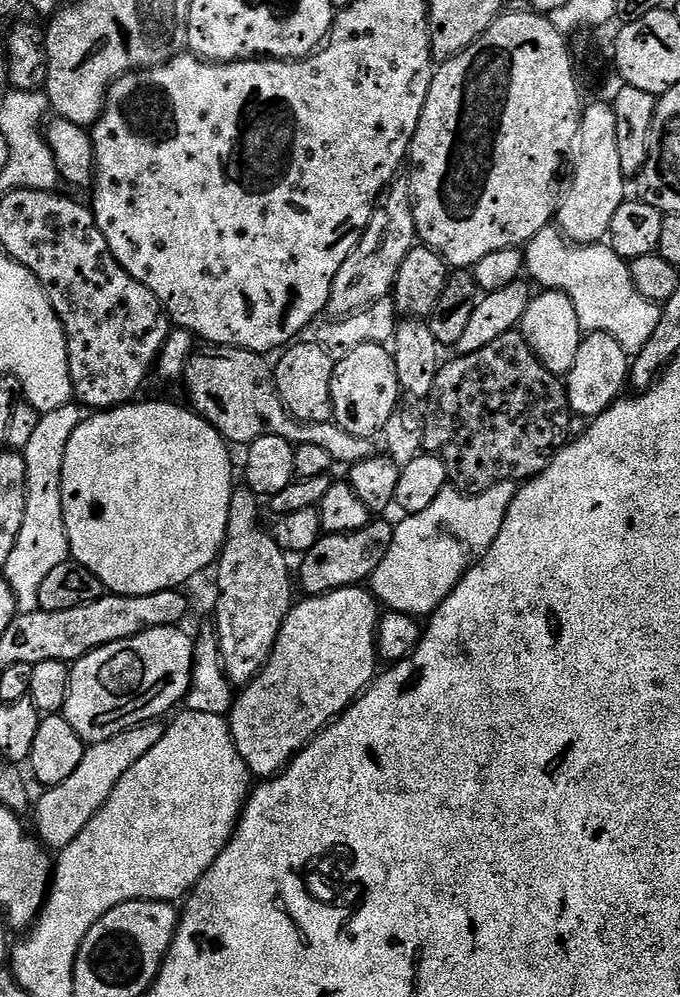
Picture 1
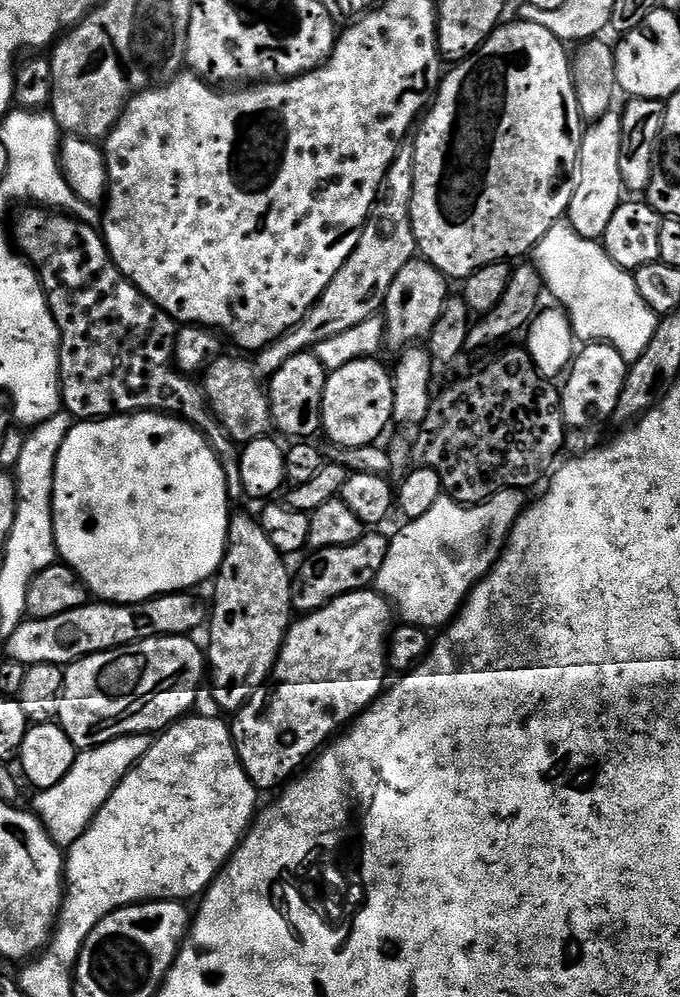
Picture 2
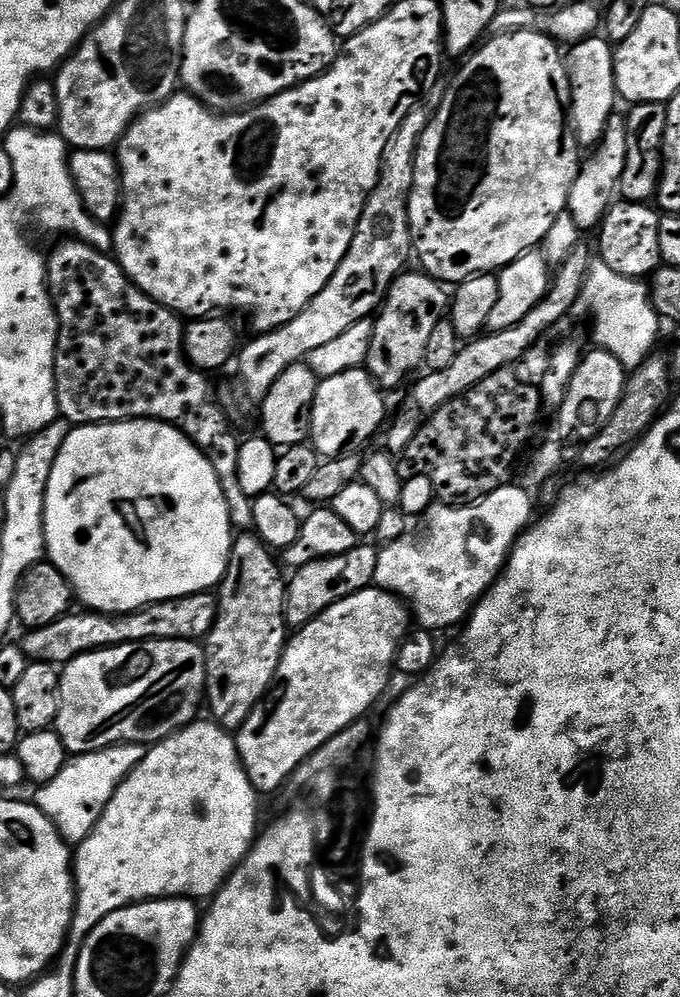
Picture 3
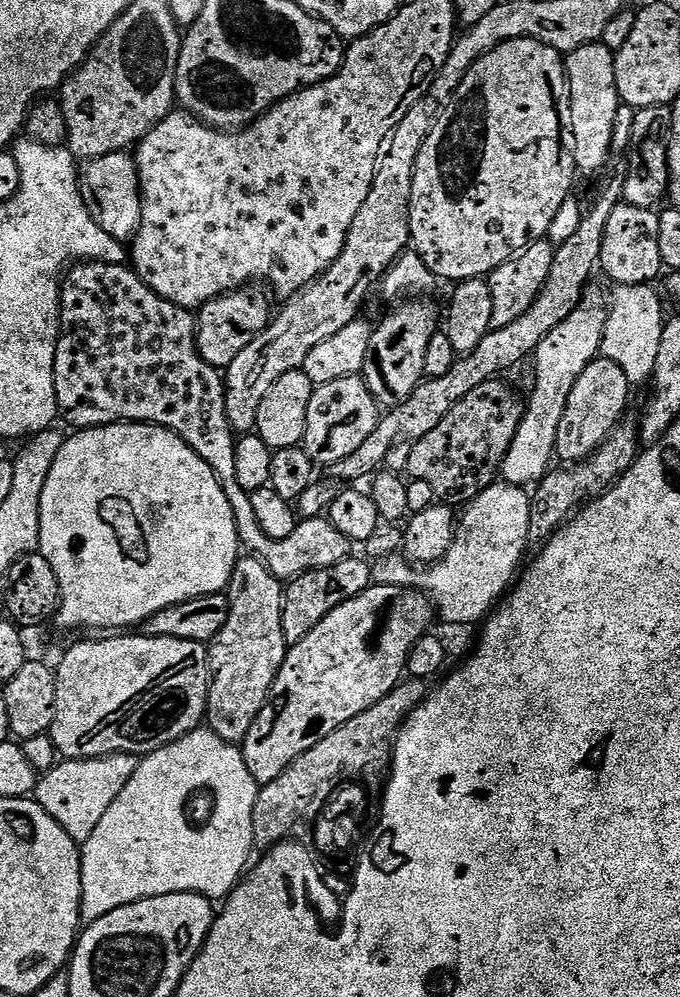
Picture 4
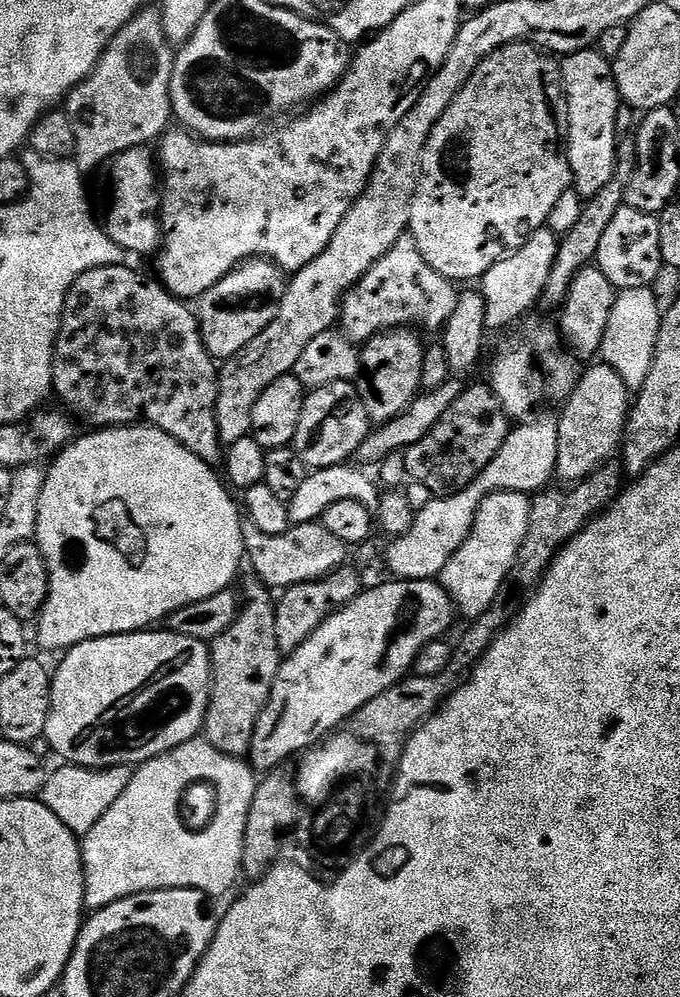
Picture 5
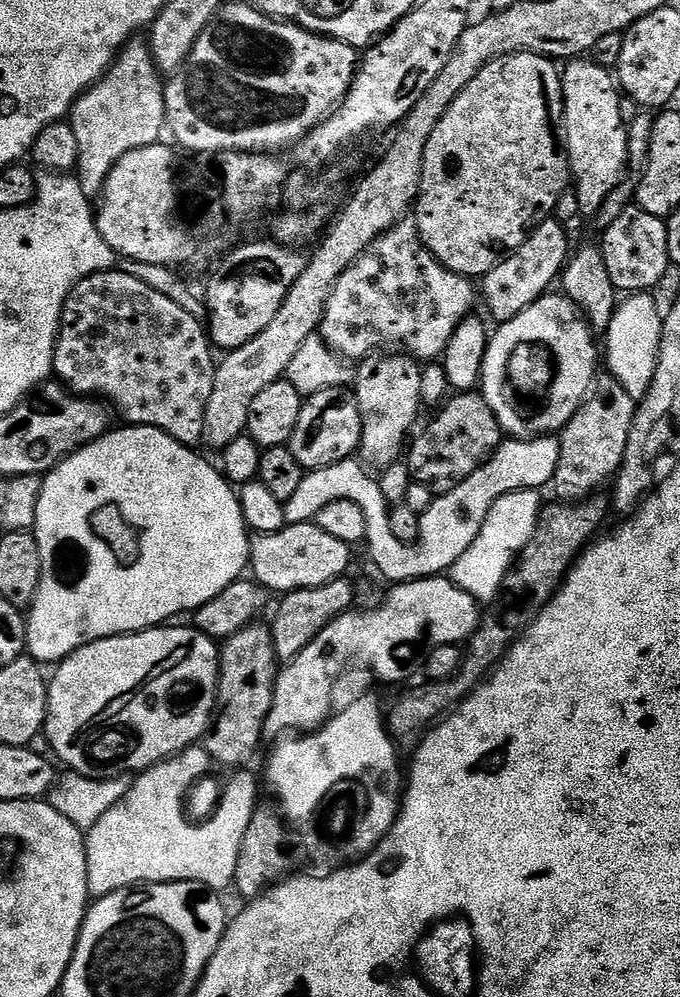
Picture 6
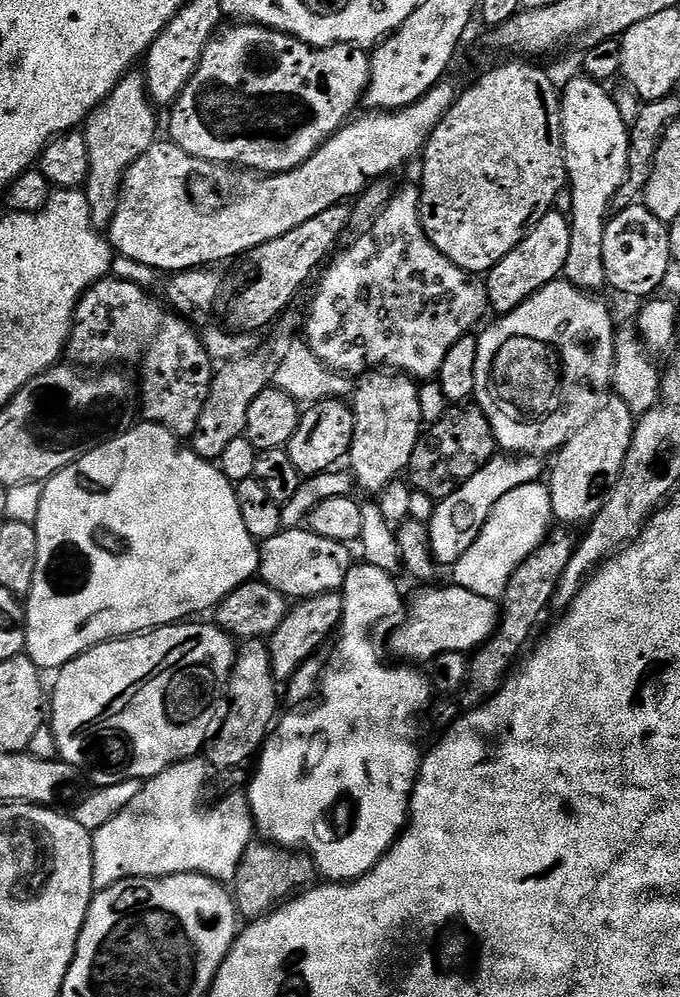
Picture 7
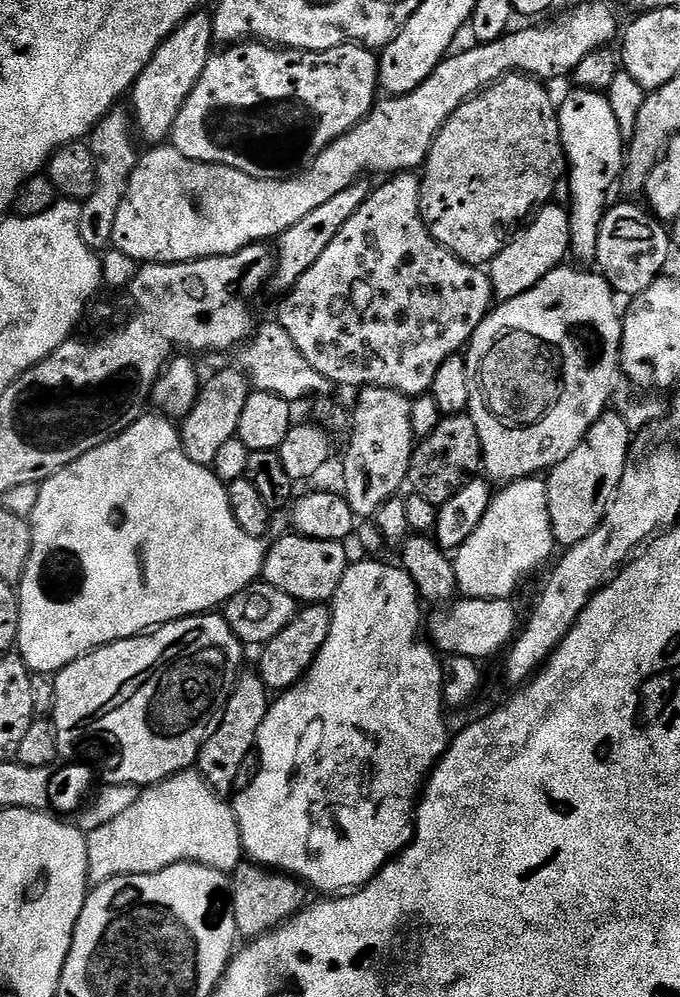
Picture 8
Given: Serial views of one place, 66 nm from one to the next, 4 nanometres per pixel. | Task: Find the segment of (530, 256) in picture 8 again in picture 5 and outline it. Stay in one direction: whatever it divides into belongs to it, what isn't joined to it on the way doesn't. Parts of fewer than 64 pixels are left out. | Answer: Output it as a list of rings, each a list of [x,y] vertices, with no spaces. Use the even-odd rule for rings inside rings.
[[[545,226],[539,228],[517,252],[511,253],[502,262],[490,266],[482,278],[482,291],[486,302],[486,322],[489,329],[508,328],[515,320],[520,320],[540,303],[540,296],[546,290],[550,270],[560,249],[557,233]]]

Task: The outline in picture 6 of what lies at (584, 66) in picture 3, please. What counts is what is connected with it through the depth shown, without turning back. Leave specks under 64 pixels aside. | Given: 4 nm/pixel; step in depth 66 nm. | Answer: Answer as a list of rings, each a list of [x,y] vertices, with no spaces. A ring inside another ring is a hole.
[[[572,58],[562,68],[560,85],[564,95],[564,126],[562,139],[568,154],[568,166],[571,179],[574,181],[574,191],[581,217],[595,217],[602,206],[606,194],[614,190],[624,181],[628,166],[628,129],[626,121],[621,117],[619,102],[621,93],[613,73],[607,68],[598,66],[591,58]]]

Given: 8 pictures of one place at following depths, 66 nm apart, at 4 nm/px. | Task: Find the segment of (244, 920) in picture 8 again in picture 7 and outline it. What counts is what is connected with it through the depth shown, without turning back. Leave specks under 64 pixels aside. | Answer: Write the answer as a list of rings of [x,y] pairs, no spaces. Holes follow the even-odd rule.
[[[260,840],[251,841],[239,860],[234,878],[230,881],[232,903],[237,915],[259,918],[275,906],[307,889],[313,883],[314,865],[307,855],[286,848],[277,848]],[[312,880],[312,881],[311,881]]]

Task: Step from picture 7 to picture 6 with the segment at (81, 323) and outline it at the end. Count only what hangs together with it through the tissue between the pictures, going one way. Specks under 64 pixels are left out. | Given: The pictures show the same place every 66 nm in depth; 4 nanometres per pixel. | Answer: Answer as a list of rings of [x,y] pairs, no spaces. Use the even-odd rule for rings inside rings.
[[[111,270],[94,273],[79,281],[72,288],[69,297],[66,298],[64,313],[61,315],[60,336],[56,339],[56,349],[54,349],[52,371],[55,379],[75,395],[103,398],[114,409],[115,415],[119,419],[120,416],[124,419],[121,421],[125,425],[137,428],[157,428],[166,434],[170,434],[170,438],[174,438],[180,444],[185,444],[187,448],[195,449],[197,447],[196,443],[201,443],[204,440],[206,408],[210,406],[210,394],[214,394],[214,378],[216,377],[218,364],[215,359],[212,361],[212,352],[214,353],[214,348],[210,343],[205,325],[184,310],[178,302],[172,302],[170,298],[166,298],[166,295],[158,293],[153,287],[139,281],[138,278],[131,277],[123,270]]]

